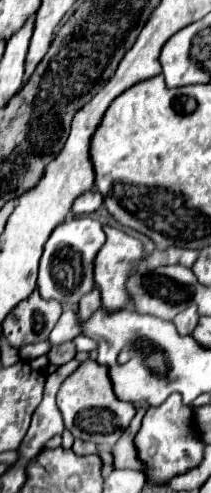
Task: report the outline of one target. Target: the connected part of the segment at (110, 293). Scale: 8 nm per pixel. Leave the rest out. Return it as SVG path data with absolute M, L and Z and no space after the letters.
M103 226L103 232L107 240L95 258L95 284L99 284L103 306L107 310L119 310L129 304L125 282L133 268L131 260L139 262L145 252L139 240L113 226Z

